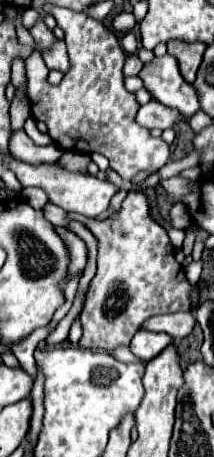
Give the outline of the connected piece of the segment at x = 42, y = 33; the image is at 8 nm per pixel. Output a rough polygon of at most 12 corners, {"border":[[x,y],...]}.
{"border":[[43,17],[35,21],[29,33],[43,49],[51,47],[55,37],[45,27]]}

